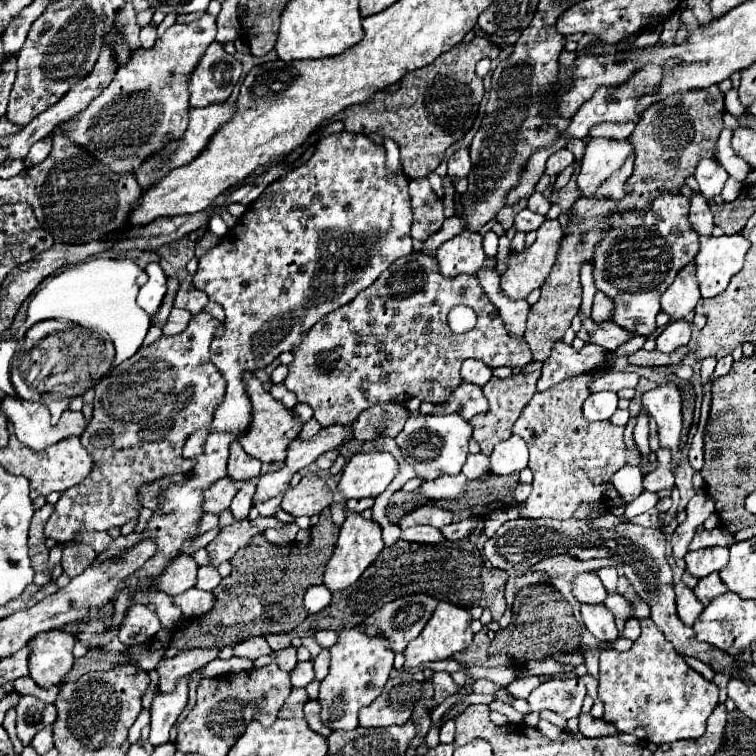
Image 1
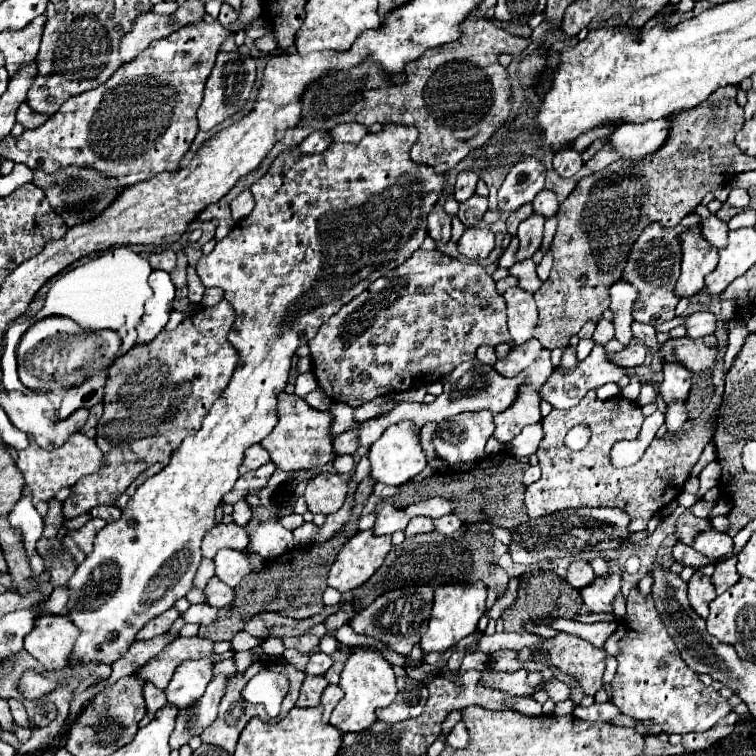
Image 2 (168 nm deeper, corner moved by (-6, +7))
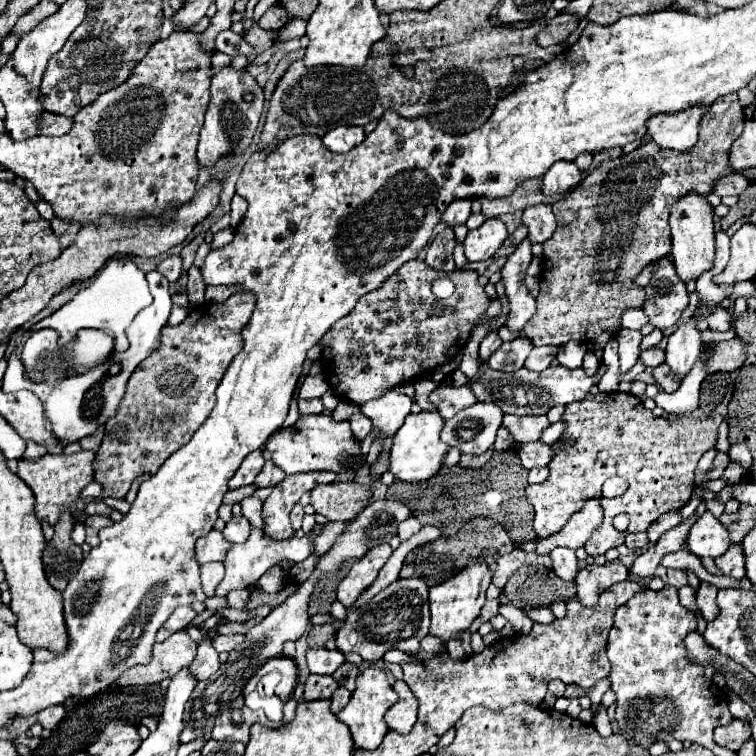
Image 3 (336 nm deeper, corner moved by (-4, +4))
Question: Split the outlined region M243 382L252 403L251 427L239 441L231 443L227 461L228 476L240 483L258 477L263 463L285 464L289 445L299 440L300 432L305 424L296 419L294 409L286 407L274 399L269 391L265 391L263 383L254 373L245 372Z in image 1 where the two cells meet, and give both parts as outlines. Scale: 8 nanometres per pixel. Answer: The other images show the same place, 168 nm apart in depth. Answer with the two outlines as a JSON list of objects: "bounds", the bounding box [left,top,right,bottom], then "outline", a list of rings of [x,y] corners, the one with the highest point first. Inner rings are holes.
[{"bounds":[239,372,305,464],"outline":[[[245,372],[244,386],[252,403],[251,427],[246,434],[239,439],[240,445],[248,455],[258,459],[261,463],[285,464],[289,445],[299,440],[300,432],[305,423],[296,419],[294,409],[286,407],[277,399],[272,397],[269,391],[265,391],[261,380],[258,380],[254,373]]]},{"bounds":[227,441,262,483],"outline":[[[239,441],[231,443],[227,461],[227,472],[231,479],[240,483],[253,480],[260,475],[262,464],[246,453]]]}]

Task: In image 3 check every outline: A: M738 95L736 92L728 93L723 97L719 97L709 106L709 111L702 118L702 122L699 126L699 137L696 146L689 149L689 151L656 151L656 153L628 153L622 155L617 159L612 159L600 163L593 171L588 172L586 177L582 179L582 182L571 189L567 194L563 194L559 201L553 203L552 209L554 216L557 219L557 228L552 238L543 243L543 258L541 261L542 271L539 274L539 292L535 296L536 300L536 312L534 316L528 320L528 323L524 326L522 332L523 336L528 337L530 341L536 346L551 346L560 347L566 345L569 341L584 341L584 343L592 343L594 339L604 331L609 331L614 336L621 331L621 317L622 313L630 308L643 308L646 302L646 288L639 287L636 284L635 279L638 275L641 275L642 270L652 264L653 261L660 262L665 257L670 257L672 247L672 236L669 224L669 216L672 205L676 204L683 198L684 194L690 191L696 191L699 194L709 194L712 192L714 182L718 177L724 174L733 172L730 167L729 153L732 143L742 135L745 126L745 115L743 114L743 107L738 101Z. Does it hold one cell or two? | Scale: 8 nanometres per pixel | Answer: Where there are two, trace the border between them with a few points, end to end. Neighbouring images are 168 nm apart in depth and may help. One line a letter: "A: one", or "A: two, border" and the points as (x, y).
A: one

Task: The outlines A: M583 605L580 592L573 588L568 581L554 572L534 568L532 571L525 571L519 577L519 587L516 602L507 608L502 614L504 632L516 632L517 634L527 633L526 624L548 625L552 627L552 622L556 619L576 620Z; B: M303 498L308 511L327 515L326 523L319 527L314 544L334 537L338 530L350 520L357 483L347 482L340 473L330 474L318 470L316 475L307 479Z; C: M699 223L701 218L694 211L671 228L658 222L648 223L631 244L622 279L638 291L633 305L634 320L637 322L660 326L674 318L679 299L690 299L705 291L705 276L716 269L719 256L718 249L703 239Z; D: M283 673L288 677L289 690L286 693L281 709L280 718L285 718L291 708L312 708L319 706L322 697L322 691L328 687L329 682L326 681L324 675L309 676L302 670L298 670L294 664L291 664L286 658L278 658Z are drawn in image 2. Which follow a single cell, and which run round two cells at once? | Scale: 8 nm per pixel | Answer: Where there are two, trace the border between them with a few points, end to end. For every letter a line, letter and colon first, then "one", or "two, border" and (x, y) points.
A: one
B: two, border (350, 483), (342, 506), (327, 515)
C: two, border (698, 225), (693, 224), (680, 235), (680, 273), (673, 287), (673, 293), (679, 298)
D: two, border (306, 675), (301, 683), (295, 706)

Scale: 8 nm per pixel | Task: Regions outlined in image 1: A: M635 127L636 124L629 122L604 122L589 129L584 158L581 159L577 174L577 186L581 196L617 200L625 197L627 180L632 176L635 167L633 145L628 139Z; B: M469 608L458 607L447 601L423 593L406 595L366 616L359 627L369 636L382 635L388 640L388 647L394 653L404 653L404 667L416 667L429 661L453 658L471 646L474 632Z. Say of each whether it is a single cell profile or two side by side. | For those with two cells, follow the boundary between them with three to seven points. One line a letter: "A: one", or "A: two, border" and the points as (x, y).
A: two, border (587, 139), (589, 137), (627, 139)
B: two, border (439, 602), (435, 605), (425, 625), (405, 647), (403, 652)

